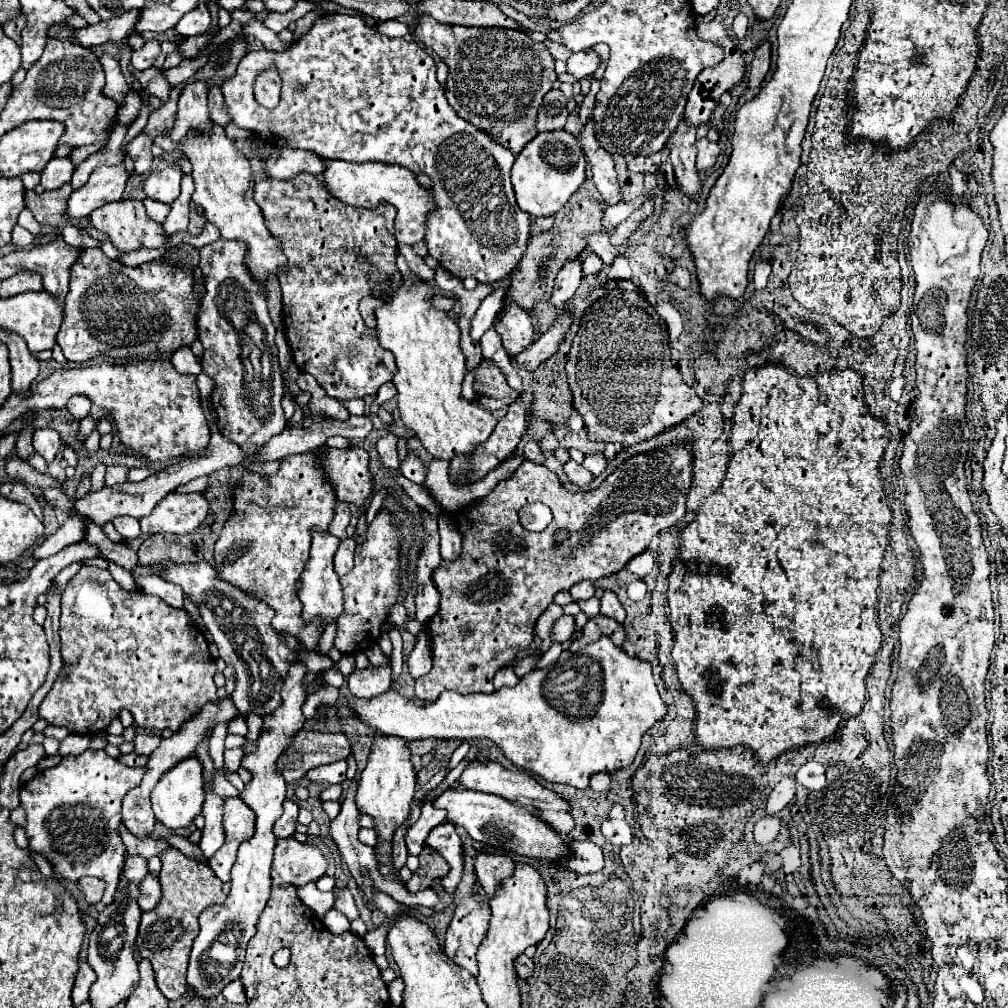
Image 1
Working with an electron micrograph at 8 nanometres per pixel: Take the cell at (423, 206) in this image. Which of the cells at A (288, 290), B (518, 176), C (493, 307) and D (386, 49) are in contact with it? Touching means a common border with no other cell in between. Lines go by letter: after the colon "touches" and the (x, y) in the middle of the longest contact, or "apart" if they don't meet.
A: touches (364, 207)
B: apart
C: apart
D: touches (372, 160)

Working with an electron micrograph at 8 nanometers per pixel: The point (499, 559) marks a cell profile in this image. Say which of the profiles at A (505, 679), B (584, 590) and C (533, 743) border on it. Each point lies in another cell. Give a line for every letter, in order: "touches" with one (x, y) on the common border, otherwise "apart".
A: touches (496, 672)
B: touches (581, 582)
C: touches (458, 693)

